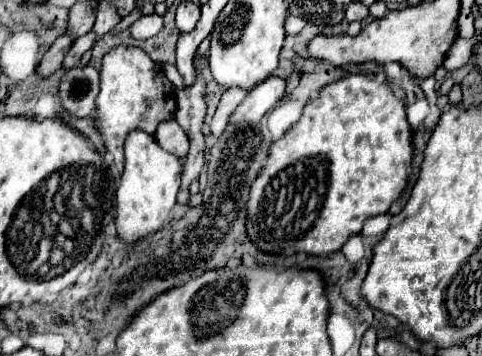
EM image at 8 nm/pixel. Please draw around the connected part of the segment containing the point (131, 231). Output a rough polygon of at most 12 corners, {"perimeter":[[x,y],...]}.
{"perimeter":[[131,131],[115,225],[135,245],[173,221],[181,161]]}

